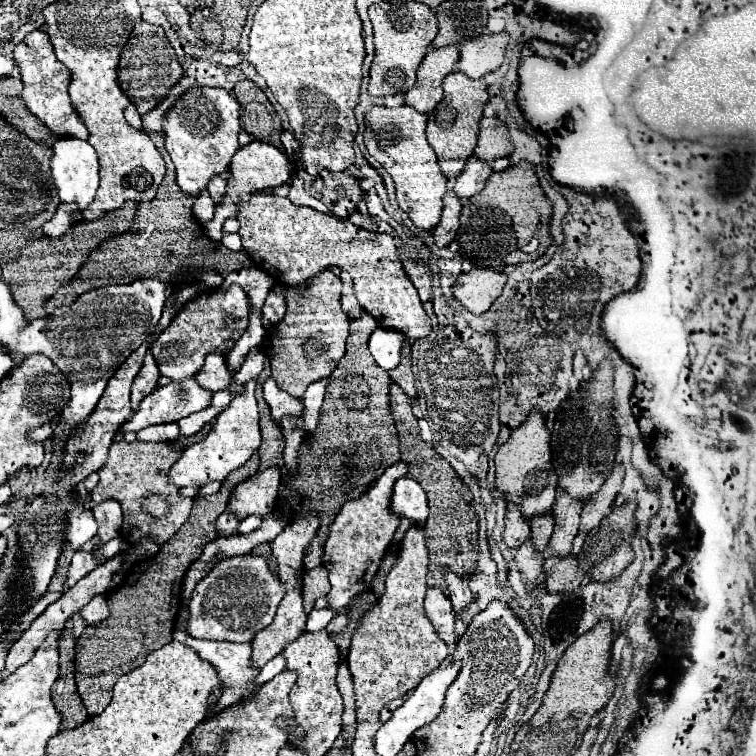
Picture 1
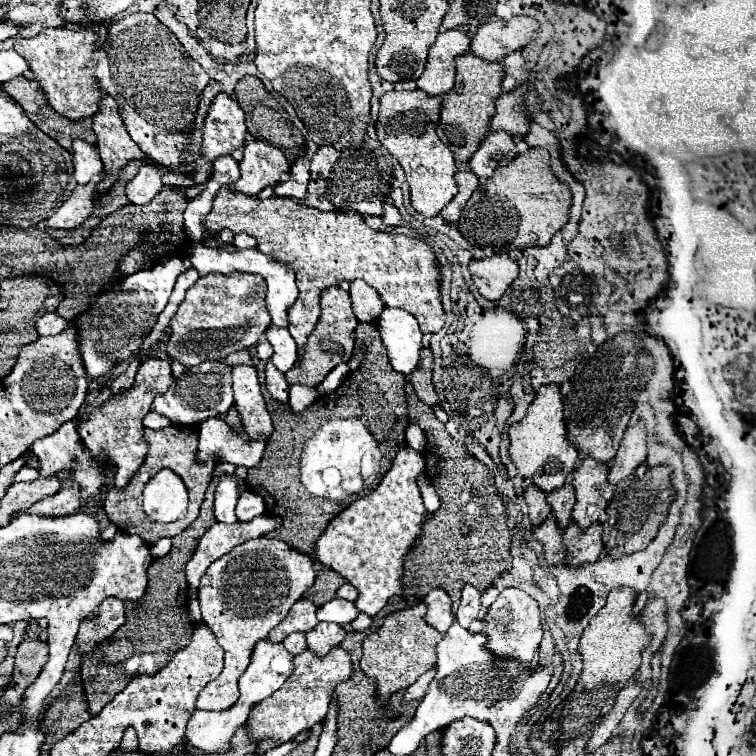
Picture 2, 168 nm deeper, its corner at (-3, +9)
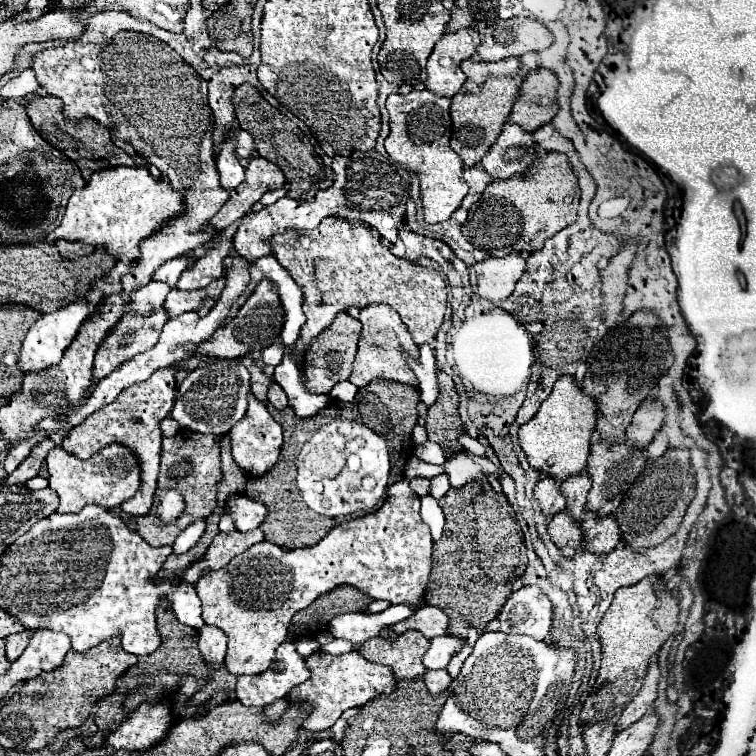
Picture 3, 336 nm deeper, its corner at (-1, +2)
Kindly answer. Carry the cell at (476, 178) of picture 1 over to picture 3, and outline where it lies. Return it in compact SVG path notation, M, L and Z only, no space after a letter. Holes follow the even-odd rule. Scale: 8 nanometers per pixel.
M506 123L498 141L482 159L482 167L494 179L510 179L516 173L526 171L536 159L536 141L530 131L524 131L516 123Z

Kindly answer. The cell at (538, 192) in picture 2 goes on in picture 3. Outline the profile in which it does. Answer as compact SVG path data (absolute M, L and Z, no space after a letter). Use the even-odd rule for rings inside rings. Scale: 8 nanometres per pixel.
M546 153L524 173L506 181L492 181L470 207L462 233L476 249L494 257L506 257L514 251L534 253L544 247L546 239L576 221L578 201L580 187L568 157L564 153Z

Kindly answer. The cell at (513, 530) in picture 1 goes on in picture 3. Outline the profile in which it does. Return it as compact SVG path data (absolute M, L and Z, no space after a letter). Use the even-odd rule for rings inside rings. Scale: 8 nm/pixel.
M542 477L534 489L534 497L540 503L540 509L552 517L556 513L560 513L566 507L566 499L560 491L560 483L554 481L552 477Z

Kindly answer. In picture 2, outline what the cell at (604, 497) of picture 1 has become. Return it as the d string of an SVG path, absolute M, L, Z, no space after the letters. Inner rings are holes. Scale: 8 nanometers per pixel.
M630 424L620 442L614 462L610 464L608 482L618 484L646 460L646 430L642 424Z

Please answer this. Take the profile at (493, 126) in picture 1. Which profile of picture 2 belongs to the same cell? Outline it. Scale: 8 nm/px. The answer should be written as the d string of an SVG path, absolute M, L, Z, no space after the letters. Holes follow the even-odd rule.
M518 86L512 92L502 94L496 100L496 112L490 118L490 130L504 130L508 134L526 136L528 132L528 114L522 96L526 94L526 86Z

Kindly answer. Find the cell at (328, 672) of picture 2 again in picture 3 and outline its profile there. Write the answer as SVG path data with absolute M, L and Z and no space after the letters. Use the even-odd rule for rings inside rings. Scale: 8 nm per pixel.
M322 651L312 653L306 663L310 665L312 677L288 693L288 701L308 701L314 705L310 715L304 719L302 727L308 731L330 729L340 715L350 707L362 707L378 695L388 695L398 687L398 681L390 667L380 663L366 661L358 651L350 651L346 655L328 655Z

